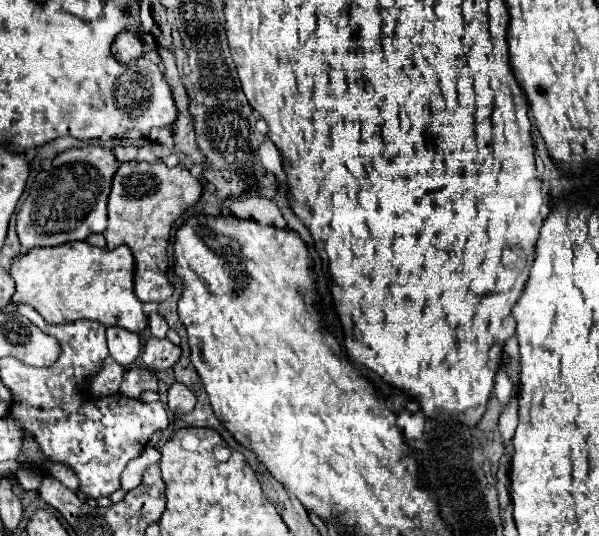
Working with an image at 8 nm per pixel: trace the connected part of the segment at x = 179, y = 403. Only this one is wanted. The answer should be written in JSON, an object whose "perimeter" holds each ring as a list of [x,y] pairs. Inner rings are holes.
{"perimeter":[[[173,382],[169,386],[167,400],[169,400],[167,402],[169,410],[175,412],[175,414],[187,414],[195,406],[195,394],[185,384],[179,384],[179,382]]]}

